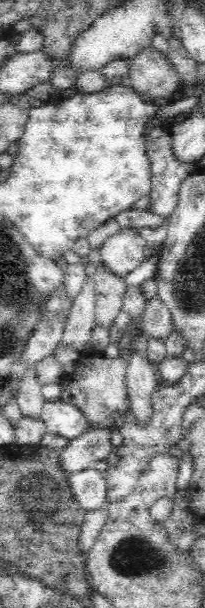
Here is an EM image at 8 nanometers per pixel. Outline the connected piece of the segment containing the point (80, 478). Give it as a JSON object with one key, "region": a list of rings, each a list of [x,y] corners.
{"region":[[[95,467],[72,474],[66,479],[65,485],[70,487],[70,494],[86,513],[102,506],[108,492],[103,472]]]}

